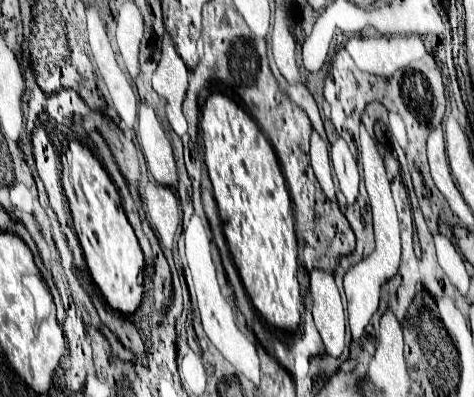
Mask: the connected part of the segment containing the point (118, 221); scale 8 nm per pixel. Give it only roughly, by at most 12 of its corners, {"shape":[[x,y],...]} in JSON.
{"shape":[[63,143],[63,187],[89,273],[135,313],[145,263],[93,151]]}

